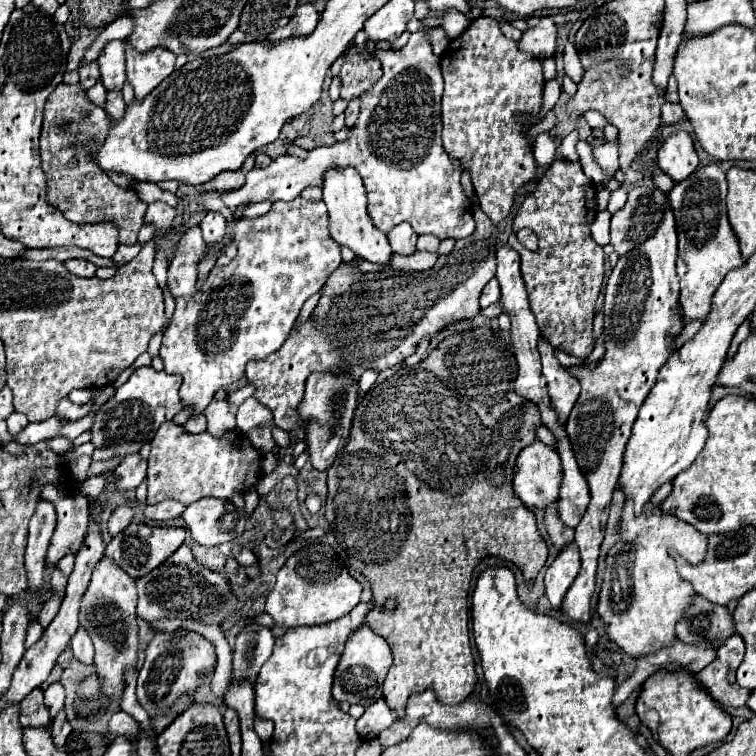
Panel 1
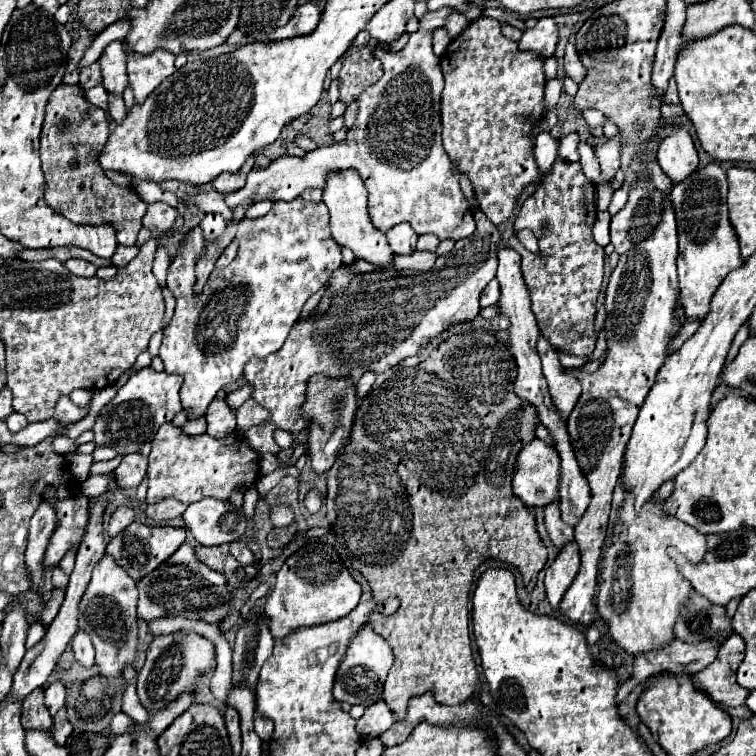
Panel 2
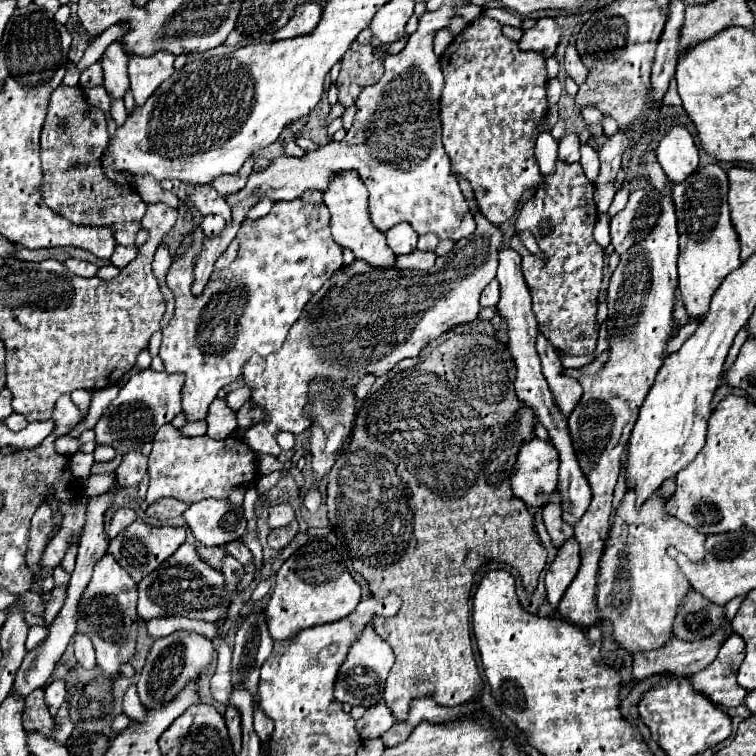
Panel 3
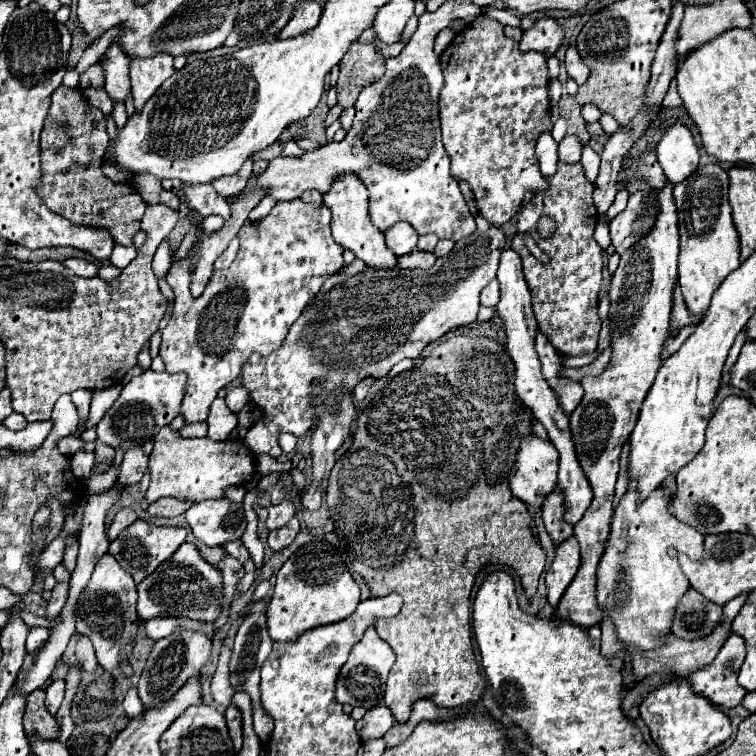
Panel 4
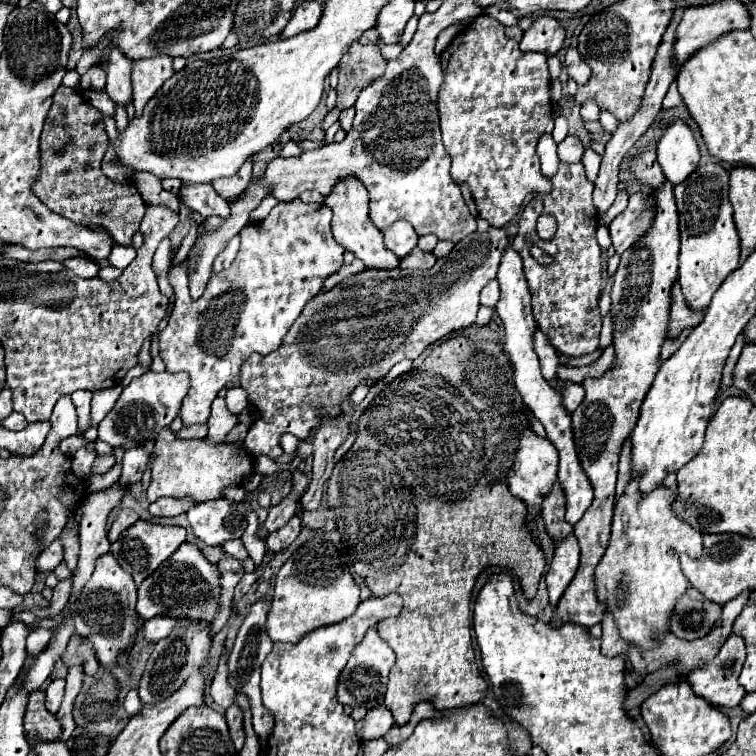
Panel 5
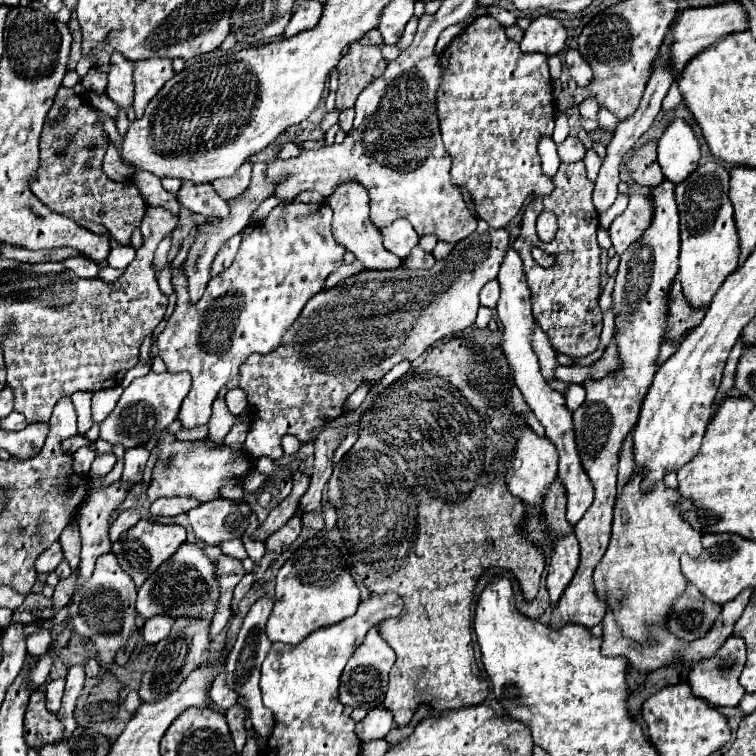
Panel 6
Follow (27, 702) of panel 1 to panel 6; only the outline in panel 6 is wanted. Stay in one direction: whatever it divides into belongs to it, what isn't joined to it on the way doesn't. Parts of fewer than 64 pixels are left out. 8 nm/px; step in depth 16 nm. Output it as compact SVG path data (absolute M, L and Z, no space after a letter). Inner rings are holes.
M36 690L30 694L30 702L24 716L24 730L26 730L26 738L30 746L36 744L36 740L46 740L44 744L60 742L64 734L56 714L48 712L44 702L46 702L46 696L42 690Z

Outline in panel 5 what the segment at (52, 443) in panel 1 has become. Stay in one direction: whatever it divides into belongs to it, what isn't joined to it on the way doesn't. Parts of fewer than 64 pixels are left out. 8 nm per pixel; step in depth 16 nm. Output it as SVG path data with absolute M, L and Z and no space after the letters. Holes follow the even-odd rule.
M73 435L62 440L59 444L59 449L64 454L73 455L78 449L86 444L87 441L82 437L82 435Z

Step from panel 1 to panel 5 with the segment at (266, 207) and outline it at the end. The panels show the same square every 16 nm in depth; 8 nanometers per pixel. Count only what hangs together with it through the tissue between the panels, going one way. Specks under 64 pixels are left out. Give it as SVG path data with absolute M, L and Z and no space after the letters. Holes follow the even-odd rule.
M268 196L265 199L262 200L260 205L251 212L250 214L250 220L253 222L257 222L260 220L263 220L268 216L272 208L278 204L279 201L275 198L272 198L272 196Z

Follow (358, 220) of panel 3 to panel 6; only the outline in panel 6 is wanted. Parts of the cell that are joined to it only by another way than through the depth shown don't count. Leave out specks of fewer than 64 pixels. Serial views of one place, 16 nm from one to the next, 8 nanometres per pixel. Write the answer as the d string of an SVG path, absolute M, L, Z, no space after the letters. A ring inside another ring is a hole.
M348 180L336 186L336 190L326 198L326 204L334 210L332 232L338 244L342 244L348 252L352 252L366 268L374 270L394 270L400 266L400 258L388 252L382 244L382 232L368 218L368 192L356 180Z

